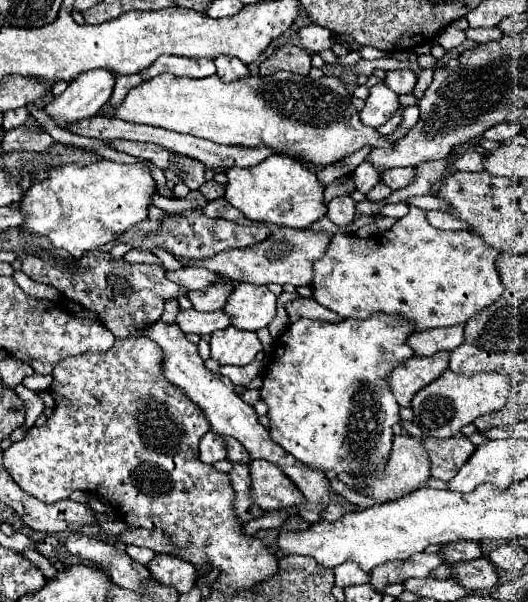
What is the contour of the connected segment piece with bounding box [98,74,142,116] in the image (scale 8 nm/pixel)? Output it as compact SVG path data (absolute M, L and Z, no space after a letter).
M130 74L130 76L118 76L116 78L116 86L114 86L114 92L112 92L112 96L110 96L110 100L108 100L108 104L98 112L100 116L108 116L110 112L110 108L114 108L114 106L120 106L120 102L122 102L122 98L126 98L126 94L132 90L132 88L136 88L138 84L142 84L142 76L140 74Z

